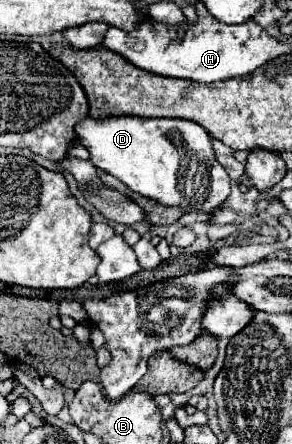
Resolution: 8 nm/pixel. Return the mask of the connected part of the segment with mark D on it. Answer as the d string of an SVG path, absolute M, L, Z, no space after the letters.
M83 119L77 139L91 153L97 169L117 177L131 191L165 207L181 207L183 213L213 213L227 197L231 179L217 161L211 135L187 119Z

